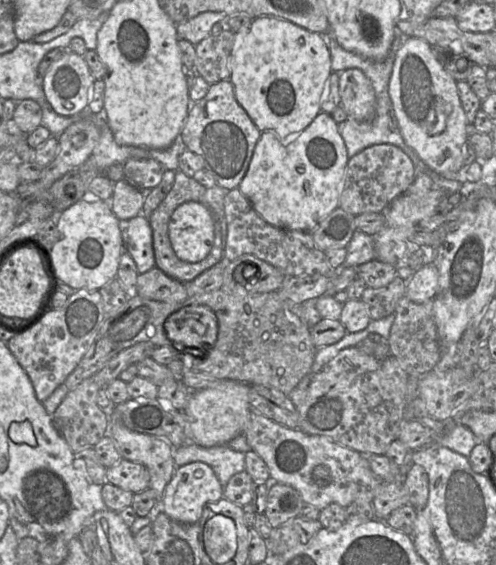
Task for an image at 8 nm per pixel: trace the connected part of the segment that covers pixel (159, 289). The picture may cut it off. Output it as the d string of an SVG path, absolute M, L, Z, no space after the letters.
M156 266L146 273L139 273L136 283L136 293L145 299L165 303L182 303L188 298L185 284L168 277Z

